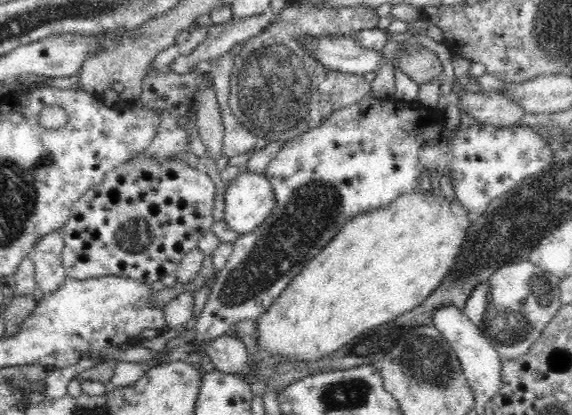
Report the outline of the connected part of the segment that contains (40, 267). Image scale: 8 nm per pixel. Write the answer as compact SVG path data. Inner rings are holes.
M61 231L52 232L39 239L27 256L34 261L36 284L43 294L56 292L66 280L62 266L64 245Z

